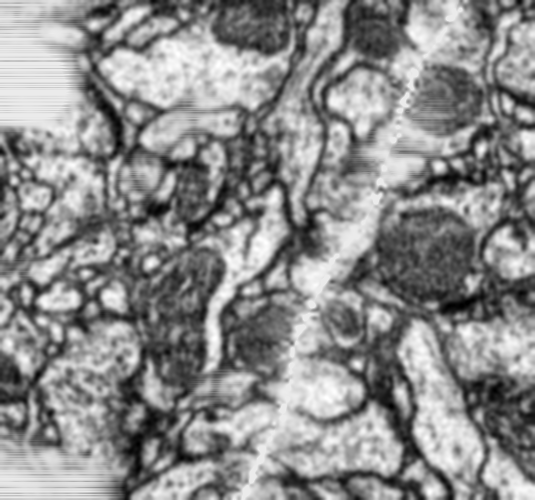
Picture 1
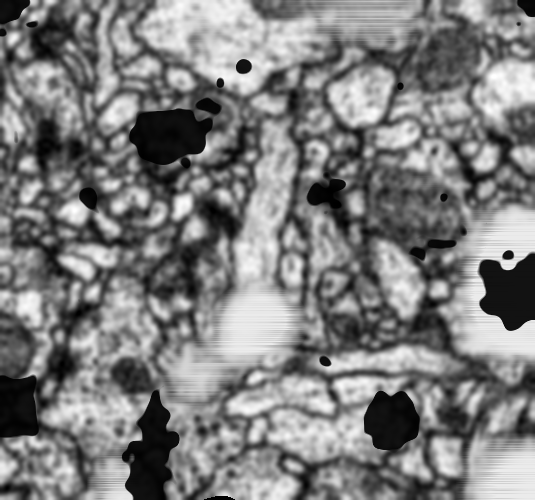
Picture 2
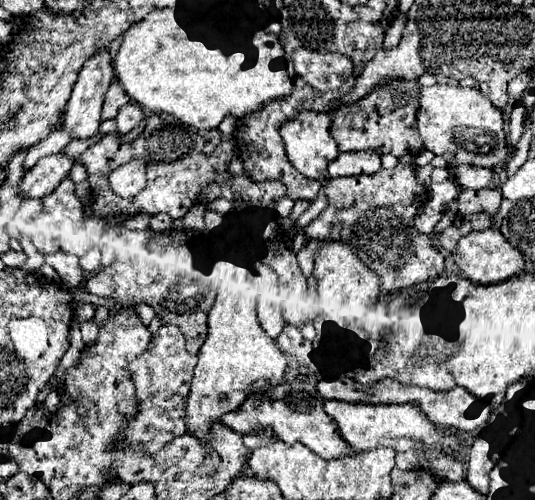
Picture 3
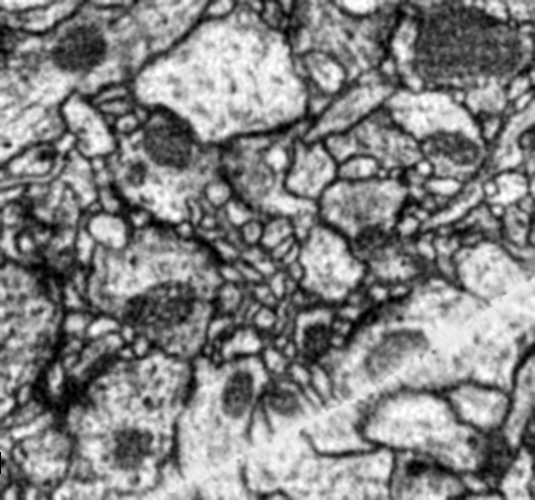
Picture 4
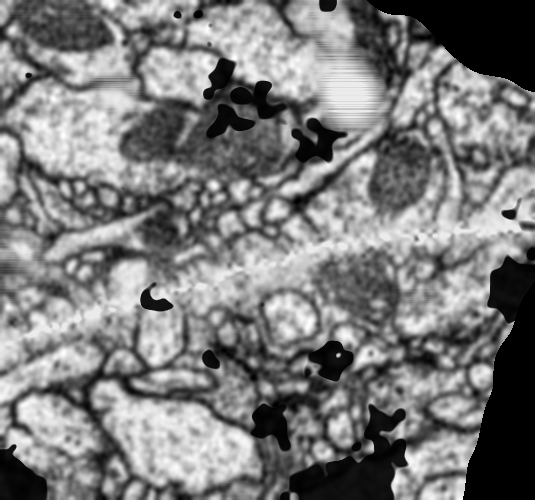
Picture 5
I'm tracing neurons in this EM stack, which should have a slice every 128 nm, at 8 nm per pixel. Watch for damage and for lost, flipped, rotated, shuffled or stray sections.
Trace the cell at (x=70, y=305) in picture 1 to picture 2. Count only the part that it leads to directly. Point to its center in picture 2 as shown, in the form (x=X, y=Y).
(x=107, y=256)

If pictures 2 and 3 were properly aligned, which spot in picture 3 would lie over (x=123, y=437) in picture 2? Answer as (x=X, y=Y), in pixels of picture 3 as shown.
(x=107, y=468)

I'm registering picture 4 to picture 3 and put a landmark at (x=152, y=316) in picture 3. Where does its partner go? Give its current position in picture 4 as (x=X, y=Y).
(x=136, y=327)

